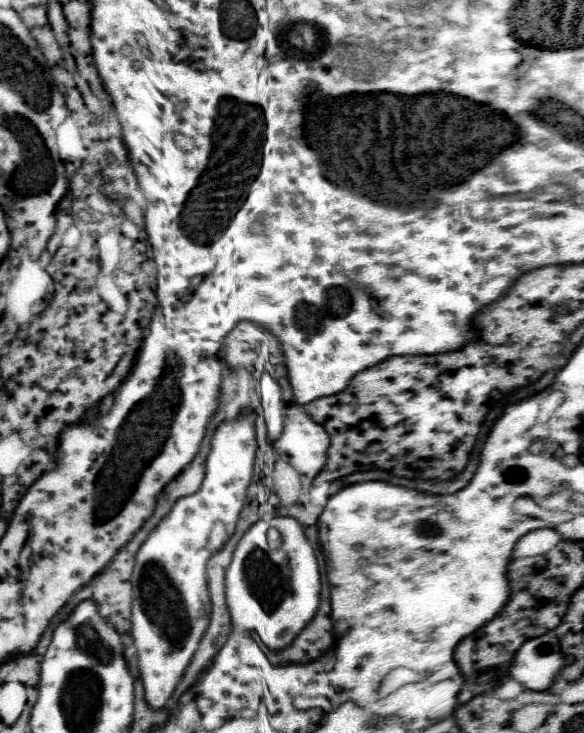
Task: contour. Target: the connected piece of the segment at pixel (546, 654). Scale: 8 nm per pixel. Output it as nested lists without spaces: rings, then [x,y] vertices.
[[[553,634],[527,640],[515,654],[510,676],[529,690],[547,690],[565,663]]]

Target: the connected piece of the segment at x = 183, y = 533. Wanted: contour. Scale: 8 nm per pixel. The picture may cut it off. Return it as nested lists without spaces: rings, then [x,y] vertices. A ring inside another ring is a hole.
[[[245,412],[237,416],[235,420],[223,422],[213,436],[211,442],[211,454],[207,456],[207,474],[199,488],[199,492],[179,498],[173,510],[157,524],[157,528],[149,534],[145,544],[139,548],[135,558],[135,570],[133,570],[133,642],[139,652],[139,672],[141,682],[145,688],[145,702],[151,710],[161,710],[173,696],[173,690],[181,682],[185,668],[189,666],[211,616],[211,600],[209,600],[209,588],[207,588],[207,576],[205,576],[205,564],[211,558],[211,550],[207,548],[209,534],[213,524],[223,522],[225,528],[235,530],[239,512],[245,504],[247,486],[251,482],[253,474],[253,460],[255,460],[255,416],[253,412]]]

